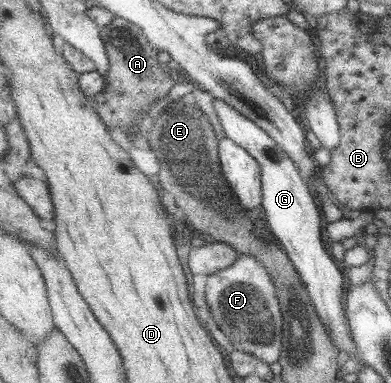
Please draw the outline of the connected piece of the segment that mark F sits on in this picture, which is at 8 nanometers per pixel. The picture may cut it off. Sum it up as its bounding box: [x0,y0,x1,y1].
[204,254,284,363]

